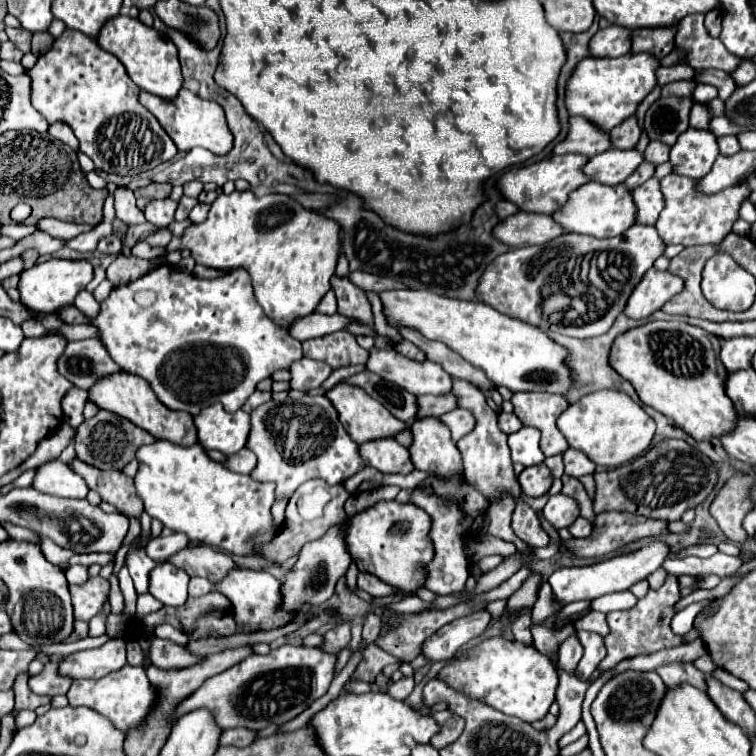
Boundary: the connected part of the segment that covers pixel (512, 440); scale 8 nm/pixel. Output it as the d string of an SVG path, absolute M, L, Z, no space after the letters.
M522 427L520 431L508 435L508 447L512 451L512 461L526 467L538 465L544 461L544 455L538 447L540 431L534 427Z

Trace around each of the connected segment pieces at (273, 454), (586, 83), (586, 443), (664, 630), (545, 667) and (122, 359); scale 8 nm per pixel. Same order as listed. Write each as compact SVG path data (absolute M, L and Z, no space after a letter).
M304 395L300 401L286 401L286 403L268 401L258 409L254 409L250 417L252 417L252 429L250 429L250 439L246 447L250 447L258 457L258 465L252 471L252 477L256 481L274 481L276 497L290 497L290 493L294 493L302 483L314 477L326 479L330 485L342 483L364 467L358 455L358 445L350 439L350 435L338 421L338 413L334 411L332 403L324 395L318 395L318 397Z
M626 53L616 59L586 57L578 63L566 87L566 107L570 115L582 115L604 131L610 131L630 117L640 101L656 87L656 69L660 59L650 53Z
M606 389L594 391L582 397L578 403L570 405L558 417L558 429L570 447L586 453L588 459L592 459L598 467L616 469L650 449L652 437L656 433L656 423L624 391Z
M668 574L664 585L660 589L650 589L646 593L646 597L638 599L638 603L628 609L628 611L612 611L606 615L610 633L604 637L604 645L608 649L608 655L602 659L600 663L600 671L612 669L616 663L620 663L622 659L628 657L636 657L636 655L646 655L646 653L656 653L660 649L670 649L670 647L678 647L684 645L684 637L672 633L670 629L670 621L676 615L674 605L682 599L680 595L680 585L678 578L674 575Z
M504 637L486 639L466 657L456 657L452 665L442 669L438 679L444 679L454 689L490 703L498 711L514 715L526 723L534 723L546 717L550 705L556 701L558 687L558 673L546 655L542 655L534 647L526 647Z
M164 263L162 267L146 273L144 277L136 279L136 281L130 281L130 283L124 283L124 285L118 285L110 291L110 295L100 303L100 313L94 317L94 319L88 319L82 311L78 311L74 305L66 305L62 307L60 311L56 311L56 317L62 321L62 323L86 323L86 325L94 325L98 329L98 339L102 341L102 345L106 347L108 355L112 357L112 361L126 373L132 373L132 375L138 375L142 379L146 379L152 387L152 391L156 393L158 401L164 403L168 409L174 409L174 411L186 411L190 415L198 415L204 407L212 405L212 403L222 403L224 409L228 413L234 413L238 411L244 401L254 393L256 385L262 381L262 379L268 379L272 377L274 371L278 369L290 369L290 365L294 361L300 361L304 357L302 353L302 343L296 341L288 331L282 331L282 327L278 327L274 321L270 321L264 311L258 307L258 303L254 303L254 297L252 297L252 283L250 283L250 275L246 275L246 271L232 271L224 277L218 277L218 279L198 279L194 275L188 275L188 273L182 273L182 271L176 271L172 265Z

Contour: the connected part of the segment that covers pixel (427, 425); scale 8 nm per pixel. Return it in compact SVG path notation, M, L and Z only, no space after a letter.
M422 417L410 425L412 431L412 445L408 447L412 465L420 471L434 471L436 475L460 473L462 471L462 457L458 455L458 447L450 437L450 429L438 417Z

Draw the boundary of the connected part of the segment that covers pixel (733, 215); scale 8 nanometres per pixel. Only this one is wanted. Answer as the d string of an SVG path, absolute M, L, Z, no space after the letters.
M668 175L662 179L662 193L666 207L656 221L656 231L666 245L718 245L732 231L732 225L740 219L740 205L750 197L752 189L746 183L736 183L720 193L706 195L696 189L698 181L682 175Z

